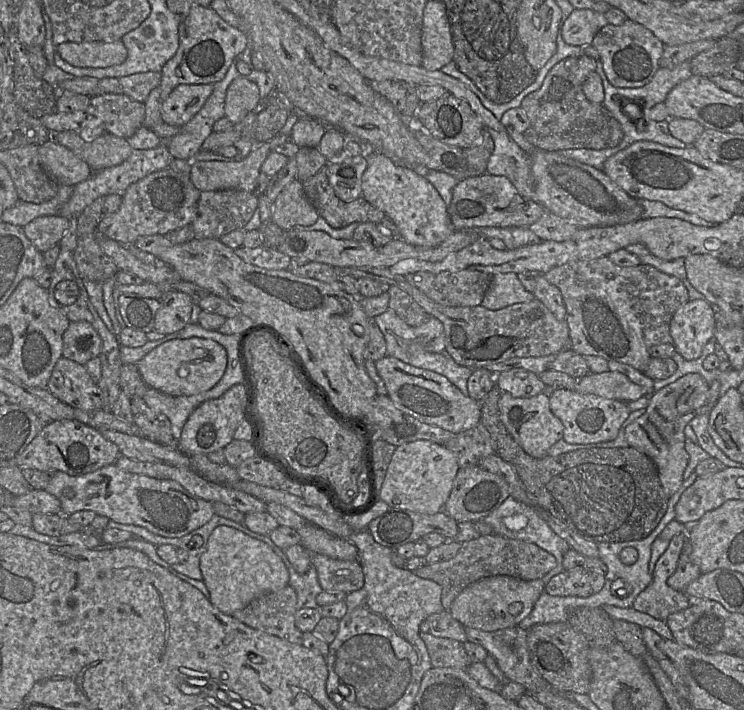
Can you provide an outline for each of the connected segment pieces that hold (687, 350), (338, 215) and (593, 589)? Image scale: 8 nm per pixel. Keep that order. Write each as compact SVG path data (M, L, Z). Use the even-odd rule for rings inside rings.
M706 299L689 300L674 313L670 322L672 343L686 360L699 358L715 331L715 312Z
M326 165L314 176L302 181L302 185L308 200L333 228L343 228L353 222L378 224L387 217L362 196L351 202L340 200L328 182Z
M575 568L553 576L544 591L551 596L576 596L586 598L598 593L605 584L605 576L596 572Z

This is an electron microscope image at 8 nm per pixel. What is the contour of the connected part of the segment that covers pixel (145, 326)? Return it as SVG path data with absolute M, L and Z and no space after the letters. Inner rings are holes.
M121 293L120 310L126 327L148 333L154 331L154 320L161 307L162 297L145 298L137 294Z

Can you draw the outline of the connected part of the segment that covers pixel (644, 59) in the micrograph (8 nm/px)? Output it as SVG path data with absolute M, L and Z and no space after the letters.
M630 19L621 25L605 25L595 35L592 45L600 55L609 82L618 88L639 88L649 83L660 68L665 46L650 30Z

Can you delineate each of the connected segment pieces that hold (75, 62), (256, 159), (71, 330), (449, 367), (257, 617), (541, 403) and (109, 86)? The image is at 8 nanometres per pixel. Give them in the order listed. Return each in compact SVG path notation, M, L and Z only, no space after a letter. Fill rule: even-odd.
M121 40L115 42L64 42L57 53L69 64L81 68L106 68L123 63L127 49Z
M280 132L267 142L256 144L242 160L191 161L190 179L199 191L238 189L256 193L257 179L267 156L290 140Z
M87 321L71 322L63 336L63 357L85 366L102 351L102 339Z
M388 308L384 313L372 318L386 341L387 356L397 358L404 363L414 367L427 369L445 376L454 386L456 386L464 395L468 394L467 382L473 369L457 364L454 359L444 350L439 353L429 352L426 346L430 341L444 333L443 323L434 316L419 326L409 326L398 317L396 312Z
M290 585L265 593L232 616L247 626L302 645L302 635L295 624L297 594Z
M544 391L530 398L517 398L502 392L499 399L500 419L516 443L531 457L543 458L553 444L563 439L564 427L550 409L549 397Z
M148 71L123 77L102 78L98 82L98 94L124 94L144 103L149 93L161 81L161 72Z

